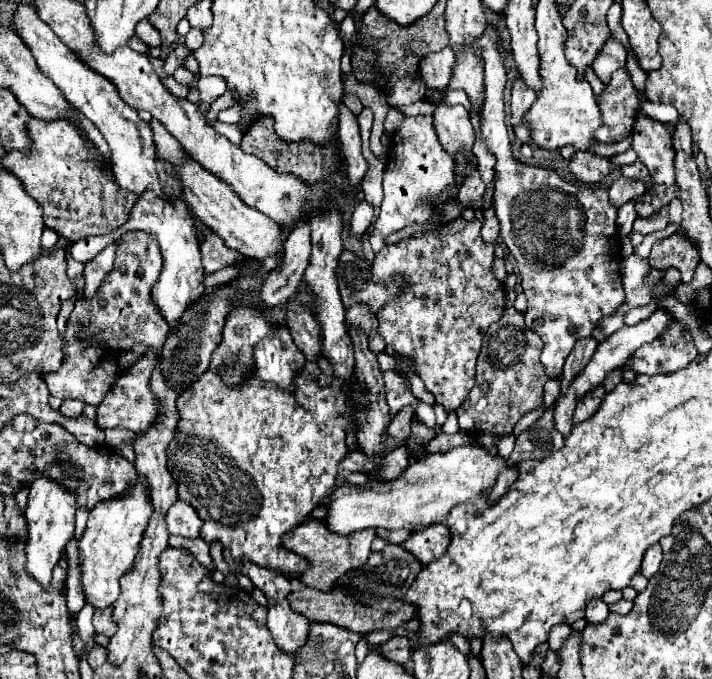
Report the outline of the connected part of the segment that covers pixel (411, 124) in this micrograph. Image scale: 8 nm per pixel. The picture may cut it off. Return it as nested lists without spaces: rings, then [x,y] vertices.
[[[406,115],[390,139],[386,159],[388,163],[384,171],[384,199],[380,205],[380,217],[376,219],[370,231],[370,243],[374,251],[380,251],[384,247],[386,235],[412,223],[422,225],[424,231],[438,233],[442,225],[440,223],[430,225],[428,219],[434,217],[434,209],[440,207],[442,203],[422,205],[420,199],[436,201],[444,189],[454,185],[454,159],[440,145],[430,115],[418,115],[418,117]]]

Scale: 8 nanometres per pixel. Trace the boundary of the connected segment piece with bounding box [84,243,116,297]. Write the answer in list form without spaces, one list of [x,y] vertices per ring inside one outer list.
[[[112,243],[112,245],[106,247],[106,249],[102,249],[92,261],[86,263],[86,269],[84,269],[84,279],[86,279],[84,295],[86,295],[86,297],[92,297],[94,291],[100,287],[100,281],[104,279],[104,275],[106,275],[108,271],[112,271],[114,251],[116,251],[116,243]]]

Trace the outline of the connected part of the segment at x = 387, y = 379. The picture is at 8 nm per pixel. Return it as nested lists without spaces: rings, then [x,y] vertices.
[[[386,371],[384,373],[384,385],[388,385],[388,389],[392,389],[396,393],[408,391],[408,385],[404,383],[404,377],[398,371]]]

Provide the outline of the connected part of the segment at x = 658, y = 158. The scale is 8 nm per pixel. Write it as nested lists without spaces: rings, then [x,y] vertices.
[[[640,111],[632,129],[632,149],[648,167],[652,183],[672,187],[674,181],[674,147],[664,123],[650,119]]]

